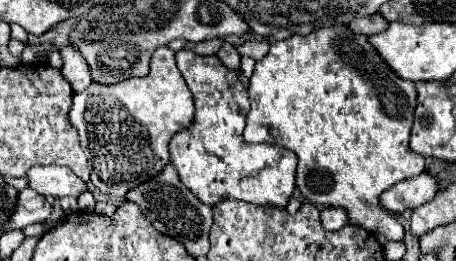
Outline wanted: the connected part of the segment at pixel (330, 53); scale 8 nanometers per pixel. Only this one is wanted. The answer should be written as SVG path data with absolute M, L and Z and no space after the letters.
M335 26L273 42L269 54L255 64L249 98L251 110L243 140L247 140L247 144L265 142L293 150L299 158L297 188L303 198L311 204L343 208L349 222L367 232L381 232L395 242L403 240L405 230L401 222L383 210L379 196L397 182L419 176L425 170L425 158L409 148L417 90L413 82L395 76L395 72L383 64L381 56L367 42L367 36L351 36L347 26Z

